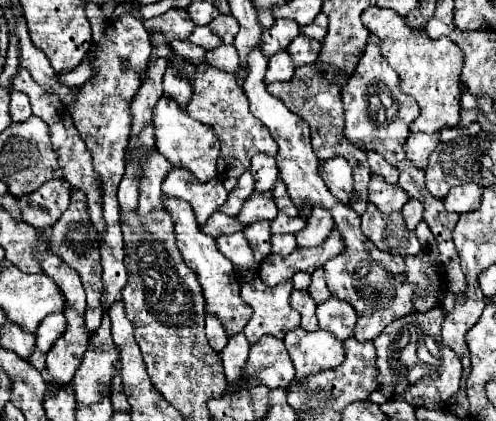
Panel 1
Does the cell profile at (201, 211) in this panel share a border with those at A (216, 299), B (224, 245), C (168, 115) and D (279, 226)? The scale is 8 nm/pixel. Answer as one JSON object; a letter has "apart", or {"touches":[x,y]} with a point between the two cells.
{"A":{"touches":[188,204]},"B":"apart","C":{"touches":[194,175]},"D":"apart"}

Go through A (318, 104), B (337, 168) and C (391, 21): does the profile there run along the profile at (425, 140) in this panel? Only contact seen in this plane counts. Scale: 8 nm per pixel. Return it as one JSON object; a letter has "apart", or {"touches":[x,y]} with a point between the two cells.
{"A":"apart","B":"apart","C":{"touches":[425,132]}}

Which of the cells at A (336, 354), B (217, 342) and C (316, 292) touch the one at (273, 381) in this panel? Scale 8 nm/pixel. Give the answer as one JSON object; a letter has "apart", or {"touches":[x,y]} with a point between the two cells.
{"A":{"touches":[289,357]},"B":"apart","C":"apart"}

